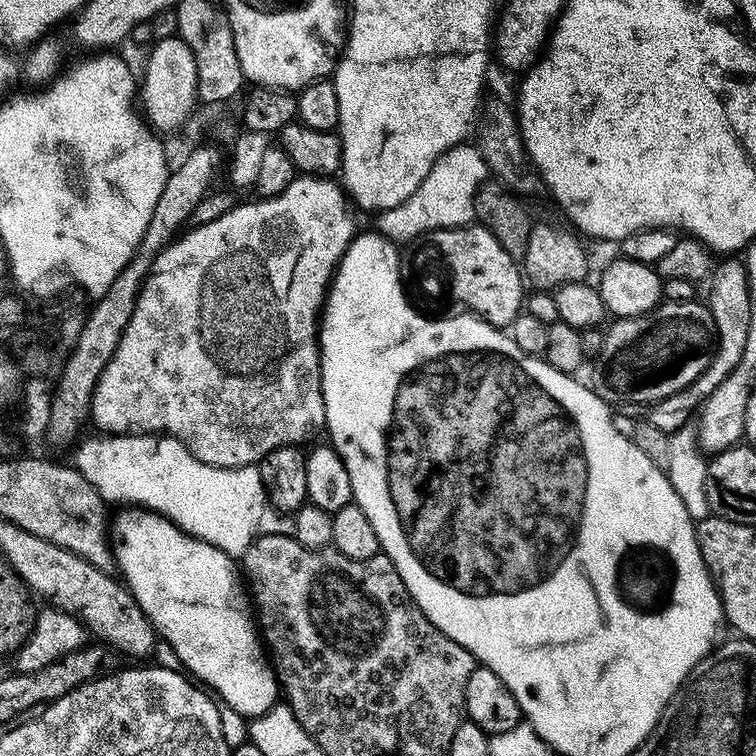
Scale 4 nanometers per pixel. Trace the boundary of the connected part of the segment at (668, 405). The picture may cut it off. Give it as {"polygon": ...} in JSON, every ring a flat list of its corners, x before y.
{"polygon":[[743,266,719,268,715,269,714,275,711,277,711,280,713,279,712,289,709,290,708,297,706,297,708,309,710,314,714,314,716,323,714,358,710,358,710,366,706,366,706,370,702,370,702,374,698,374,698,378,694,378,694,382,690,382,690,386,678,390,678,394,674,394,669,400,657,400,654,405,654,411,656,411,654,422,658,426,658,430,669,434,685,427,689,423,688,419,691,416,693,419,697,415,704,400,710,398,710,394,714,394,714,390,718,390,718,386,722,386,722,382,726,382,726,378,734,370,734,366,738,366,738,362,742,358,742,350,746,350,746,334,750,330,748,275]]}

